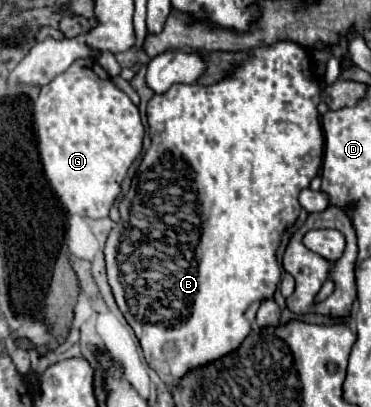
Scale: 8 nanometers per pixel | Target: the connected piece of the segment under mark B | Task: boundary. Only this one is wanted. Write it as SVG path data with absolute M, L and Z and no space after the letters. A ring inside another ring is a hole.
M278 41L268 47L252 49L248 53L248 59L240 61L222 81L218 81L214 85L202 87L196 83L190 83L190 85L176 83L166 93L154 95L148 101L148 129L150 129L152 145L146 151L146 155L142 157L142 163L138 167L138 175L134 177L126 197L118 205L120 221L116 223L116 227L108 235L104 257L106 257L106 277L108 277L108 285L114 293L114 299L118 303L122 315L126 317L128 325L134 329L146 363L160 375L160 379L166 385L176 387L176 379L180 379L180 375L184 375L184 371L188 371L188 367L196 367L196 363L208 363L208 359L218 359L220 355L228 355L228 351L232 351L232 347L238 347L240 341L246 339L260 303L274 295L274 291L280 283L280 267L278 267L278 259L276 259L278 245L282 241L284 231L300 215L302 207L298 203L298 193L310 185L310 179L314 179L320 169L324 135L318 127L318 103L320 103L320 85L318 85L316 75L312 79L310 53L294 41ZM132 201L140 201L140 205L152 205L152 211L156 211L156 213L172 213L172 235L180 235L180 253L176 255L176 259L174 259L174 251L168 249L168 263L150 263L154 267L144 267L144 275L154 277L154 279L144 279L144 275L140 279L126 279L122 275L116 275L116 243L120 243L120 231L124 231L124 227L128 227Z

